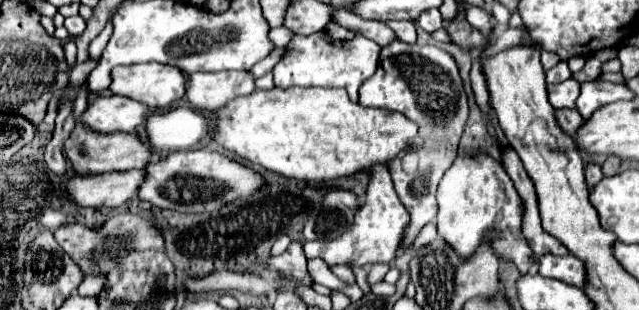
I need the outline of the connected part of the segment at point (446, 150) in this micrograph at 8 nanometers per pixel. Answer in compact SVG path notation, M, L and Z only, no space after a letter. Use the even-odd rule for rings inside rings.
M395 39L393 43L389 43L389 47L381 49L379 61L383 71L375 71L375 75L361 85L359 103L363 107L401 111L407 119L413 119L421 127L421 135L425 135L425 147L417 147L417 149L413 147L413 171L409 173L405 171L403 165L405 151L397 155L393 163L389 163L395 191L411 215L411 223L405 231L405 239L401 247L403 251L415 239L421 227L433 221L437 215L435 191L441 177L457 157L457 145L469 117L469 105L455 59L447 51L435 45L419 47Z

